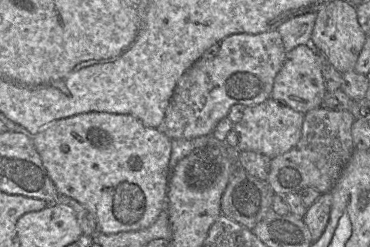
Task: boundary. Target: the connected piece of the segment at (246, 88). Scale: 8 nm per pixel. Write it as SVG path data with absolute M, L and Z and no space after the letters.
M277 30L267 31L259 34L245 34L245 33L237 33L232 34L226 38L224 38L220 43L220 49L218 54L212 59L203 59L200 58L197 60L178 80L177 85L174 89L173 95L169 102L169 105L165 112L164 120L160 126L160 130L171 140L174 139L194 139L197 137L205 136L212 134L214 128L216 127L217 123L223 119L224 117L228 116L229 110L233 105L244 105L244 106L251 106L257 105L268 98L271 98L271 93L273 89L274 79L278 72L280 71L283 62L286 57L286 50L284 48L284 44L282 41L282 37Z

